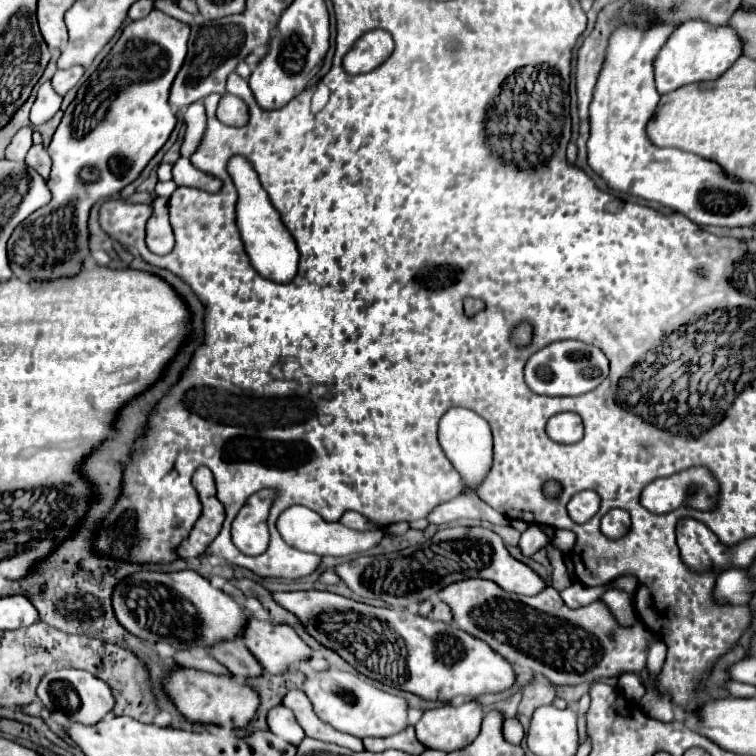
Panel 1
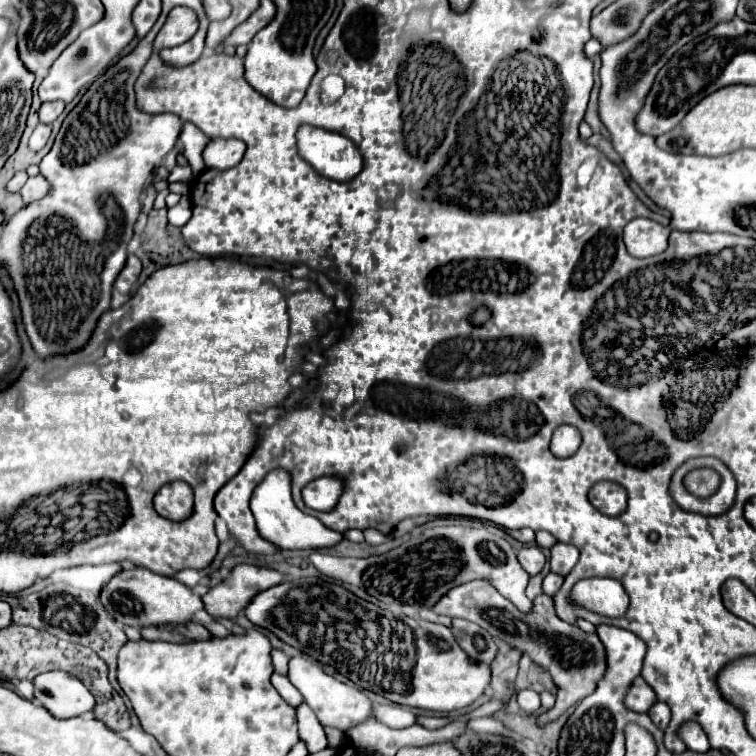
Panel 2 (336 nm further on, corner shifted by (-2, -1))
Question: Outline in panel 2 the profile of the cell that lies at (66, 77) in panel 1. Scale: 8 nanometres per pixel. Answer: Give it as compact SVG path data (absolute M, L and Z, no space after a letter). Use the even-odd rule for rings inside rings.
M54 101L54 103L42 103L42 107L40 107L40 121L42 123L52 123L52 121L56 121L56 117L62 111L64 111L64 105L58 103L58 101Z

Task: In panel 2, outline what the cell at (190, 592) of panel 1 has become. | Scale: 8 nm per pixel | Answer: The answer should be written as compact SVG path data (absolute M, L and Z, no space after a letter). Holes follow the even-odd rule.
M128 569L116 573L100 595L102 605L124 625L150 627L150 625L186 625L194 621L194 615L204 609L202 597L196 595L184 583L152 573L148 569Z

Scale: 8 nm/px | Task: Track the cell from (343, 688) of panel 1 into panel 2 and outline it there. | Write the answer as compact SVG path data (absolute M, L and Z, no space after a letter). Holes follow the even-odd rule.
M305 654L294 656L290 659L288 679L302 693L304 701L312 707L312 711L316 713L318 721L324 727L334 727L334 729L346 733L348 729L356 727L358 723L364 723L366 719L374 717L374 705L362 691L358 691L356 687L350 687L350 685L344 685L344 683L336 681L334 677L330 677L324 671L323 664Z

